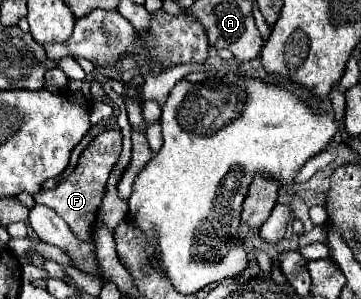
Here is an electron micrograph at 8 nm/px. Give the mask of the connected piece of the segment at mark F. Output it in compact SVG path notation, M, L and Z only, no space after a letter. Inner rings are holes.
M109 130L109 132L101 132L97 134L91 144L81 152L75 170L55 188L45 190L45 192L37 192L33 198L37 204L49 206L51 210L55 210L73 230L73 234L83 240L83 242L91 242L91 234L93 234L93 226L97 220L97 212L101 208L101 200L105 196L105 186L107 186L107 178L113 170L113 166L117 164L121 156L121 132L119 130Z

